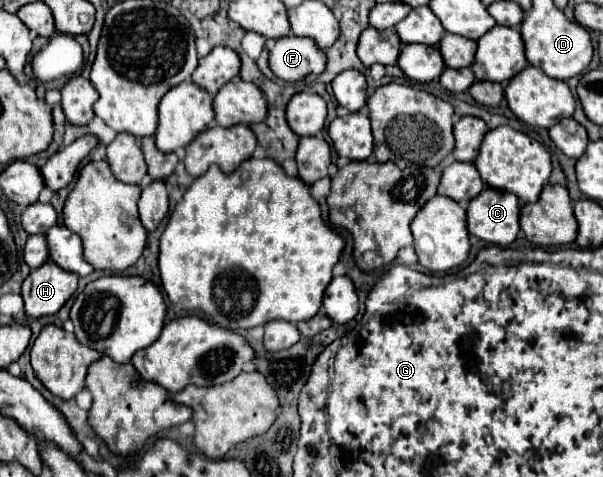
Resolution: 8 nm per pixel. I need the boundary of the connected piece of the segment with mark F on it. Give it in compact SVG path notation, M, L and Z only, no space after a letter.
M285 36L269 50L269 66L285 82L297 82L325 70L325 52L313 38Z

